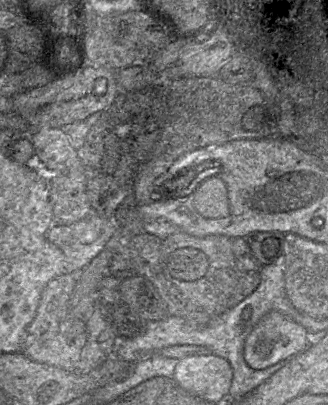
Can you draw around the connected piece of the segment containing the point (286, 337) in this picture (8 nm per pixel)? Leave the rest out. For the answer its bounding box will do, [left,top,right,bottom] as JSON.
[244,311,310,370]

